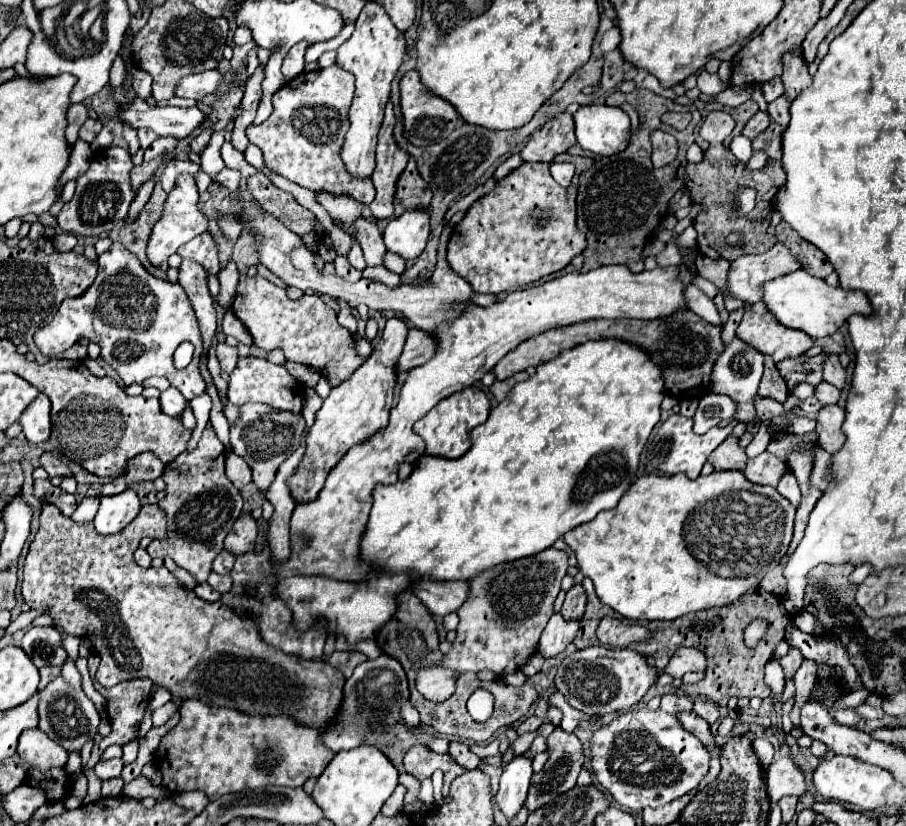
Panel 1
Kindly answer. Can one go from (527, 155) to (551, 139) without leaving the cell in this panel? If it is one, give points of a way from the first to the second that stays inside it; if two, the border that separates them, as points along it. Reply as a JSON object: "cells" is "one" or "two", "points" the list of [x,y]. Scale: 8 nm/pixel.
{"cells":"one","points":[[547,138]]}

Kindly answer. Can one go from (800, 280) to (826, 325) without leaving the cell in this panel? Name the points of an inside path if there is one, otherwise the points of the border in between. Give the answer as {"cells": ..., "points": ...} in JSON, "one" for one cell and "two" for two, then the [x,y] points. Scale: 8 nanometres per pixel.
{"cells":"one","points":[[817,303]]}

